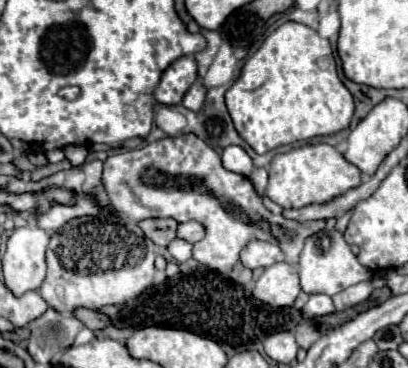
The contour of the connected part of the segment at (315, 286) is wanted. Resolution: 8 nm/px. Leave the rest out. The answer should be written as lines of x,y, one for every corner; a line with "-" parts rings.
331,228
331,230
325,230
321,234
307,238
301,258
299,258
299,278
301,278
301,290
307,294
335,296
337,292
349,288
353,284
371,280
371,270
359,264
357,256
351,252
343,234
339,234
337,230

